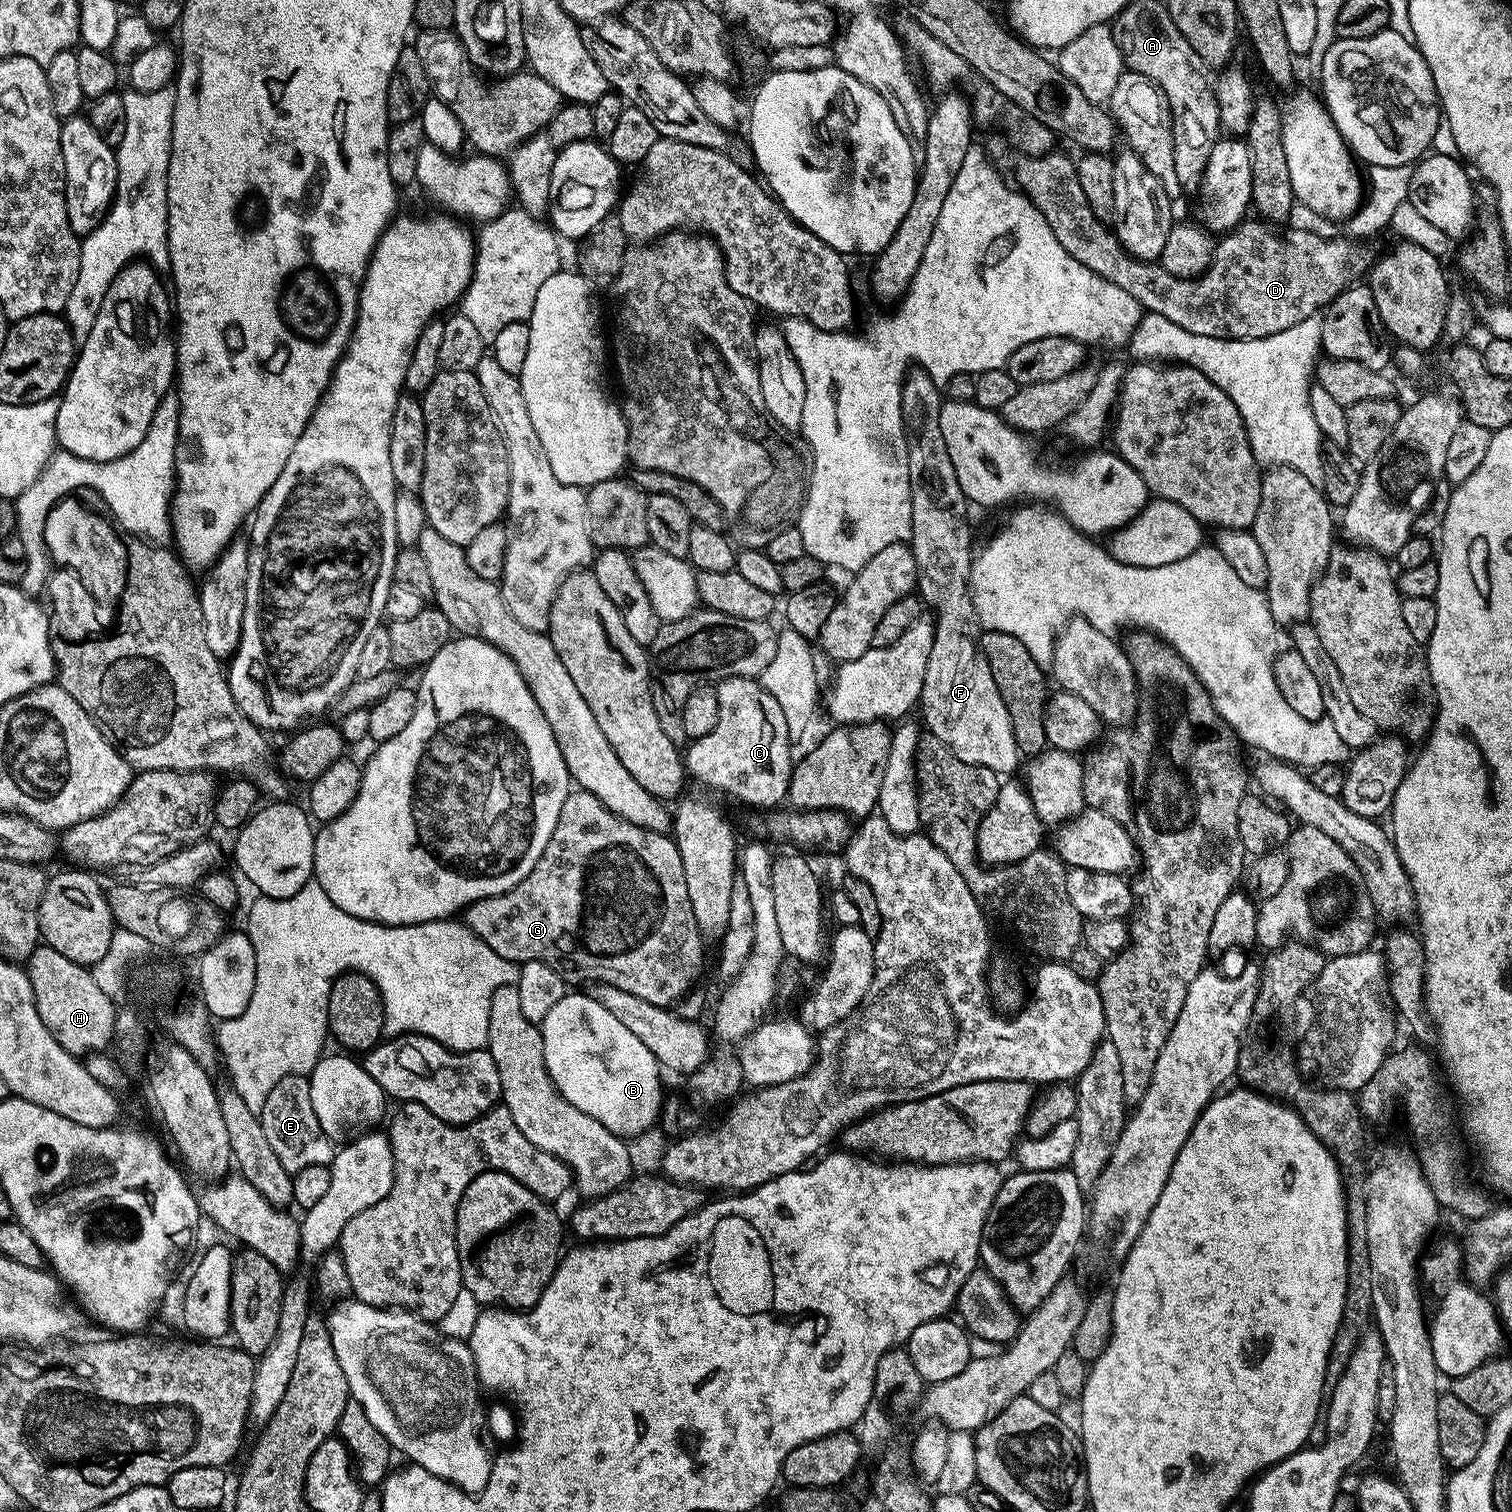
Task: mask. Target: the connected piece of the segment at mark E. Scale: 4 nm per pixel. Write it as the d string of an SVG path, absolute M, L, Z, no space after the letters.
M308 1076L282 1078L282 1082L270 1090L270 1098L266 1098L266 1106L262 1106L258 1115L262 1130L266 1130L266 1142L270 1142L270 1150L274 1150L286 1171L294 1173L305 1166L331 1165L334 1144L322 1126L318 1126L318 1114L314 1114L314 1105L310 1102Z

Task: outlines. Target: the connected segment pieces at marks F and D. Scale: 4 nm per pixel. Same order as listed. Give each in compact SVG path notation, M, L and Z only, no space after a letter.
M923 370L909 371L908 375L904 377L904 389L902 390L902 418L904 419L904 434L906 437L906 443L908 445L908 481L910 482L910 494L912 495L912 538L910 541L910 547L914 554L914 560L916 562L916 588L918 589L918 595L925 605L934 613L934 623L936 629L934 630L934 646L930 650L930 662L926 662L926 682L922 682L922 694L920 695L920 702L918 705L919 711L924 711L924 720L922 724L925 729L931 735L937 736L942 742L946 742L946 746L950 746L950 750L954 750L954 754L958 754L958 758L962 758L962 762L970 762L974 766L982 766L986 770L994 770L997 774L1005 774L1004 772L1012 772L1016 768L1016 763L1022 760L1018 746L1014 742L1014 726L1010 726L1010 714L1006 714L1006 702L1002 702L1002 694L998 694L998 686L994 686L994 674L990 674L990 666L986 662L984 652L980 649L980 633L982 631L980 627L980 619L976 613L976 600L974 599L974 559L972 560L972 524L968 521L968 508L970 509L970 502L966 498L966 494L962 494L962 486L958 486L958 474L956 473L957 464L950 458L950 450L946 450L946 438L942 438L942 422L940 421L940 406L942 403L942 388L937 384L935 380L930 378L930 374Z
M1053 150L1046 156L1024 156L1016 164L1014 184L1042 213L1046 222L1050 222L1050 230L1054 230L1054 238L1062 242L1062 250L1066 250L1066 254L1082 262L1086 270L1094 270L1094 274L1104 276L1114 282L1114 286L1122 286L1122 290L1126 290L1130 298L1140 303L1145 313L1153 312L1168 318L1190 334L1246 340L1266 338L1270 334L1290 330L1290 326L1298 326L1302 318L1310 318L1327 309L1338 293L1359 281L1356 279L1360 275L1361 279L1370 268L1370 260L1354 245L1347 244L1344 240L1327 240L1326 237L1319 236L1316 232L1307 232L1304 228L1296 228L1285 236L1279 236L1276 233L1279 231L1273 230L1267 223L1248 218L1231 232L1219 237L1214 258L1202 275L1194 276L1190 280L1178 278L1160 263L1134 258L1121 246L1115 231L1102 223L1094 210L1090 210L1090 202L1086 194L1082 194L1082 186L1078 182L1073 157L1063 156L1059 150Z

